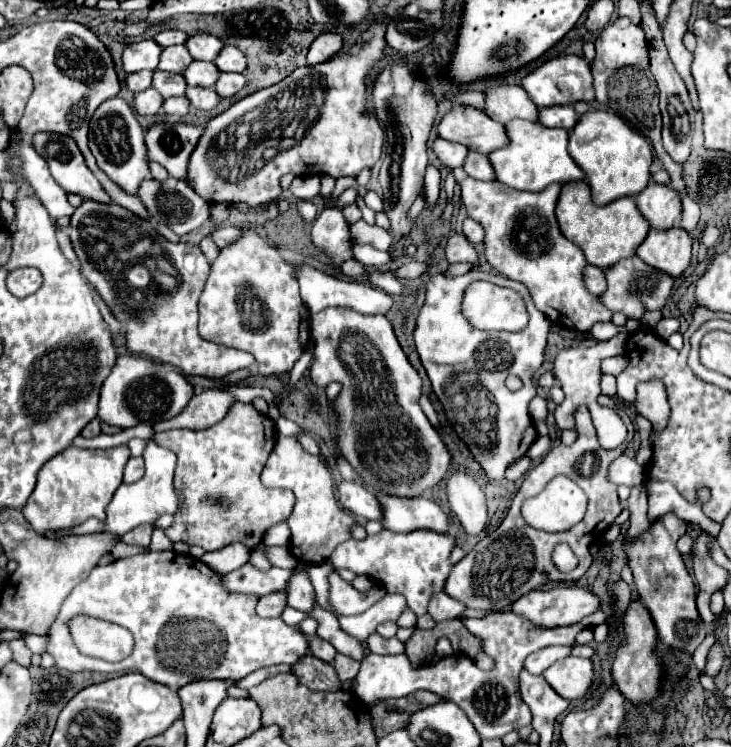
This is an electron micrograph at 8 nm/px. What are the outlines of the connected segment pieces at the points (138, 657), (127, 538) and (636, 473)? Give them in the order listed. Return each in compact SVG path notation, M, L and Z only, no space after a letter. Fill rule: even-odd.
M161 551L161 553L139 553L135 557L125 557L113 561L105 567L95 567L91 575L77 585L71 595L65 599L57 621L49 629L49 645L47 653L51 653L57 661L59 669L67 671L99 671L99 673L127 673L139 671L155 683L167 685L171 689L181 689L187 681L201 681L201 679L221 679L221 681L239 681L249 673L271 667L271 665L293 665L299 657L307 655L307 637L297 629L285 625L279 619L261 619L255 613L257 595L239 595L227 593L219 585L219 575L209 569L203 561L195 559L193 555L181 555L175 551ZM75 615L91 615L103 621L119 623L127 627L135 637L135 647L129 659L121 663L99 663L93 657L85 657L77 651L71 633L69 621Z
M139 525L139 527L135 527L133 531L125 533L125 535L121 537L121 541L127 543L127 545L137 545L137 547L147 549L147 547L149 547L149 541L151 541L151 531L153 531L151 525Z
M621 455L611 463L609 481L613 485L637 485L643 481L643 467L629 455Z

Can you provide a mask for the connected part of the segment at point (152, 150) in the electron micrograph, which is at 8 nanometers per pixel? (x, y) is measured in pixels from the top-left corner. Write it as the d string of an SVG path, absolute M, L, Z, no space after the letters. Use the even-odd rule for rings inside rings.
M175 123L171 127L155 125L145 135L149 159L163 165L171 177L191 185L191 181L187 181L187 159L191 157L201 135L203 127L185 123Z

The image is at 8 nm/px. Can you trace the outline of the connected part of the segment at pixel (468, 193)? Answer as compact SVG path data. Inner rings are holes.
M467 177L461 181L461 203L471 219L485 229L485 257L489 265L523 285L527 285L535 307L545 313L555 325L567 329L589 331L593 323L611 321L611 311L591 295L581 279L587 265L583 251L567 241L555 221L555 203L561 185L547 185L539 193L517 191L499 181L477 181Z

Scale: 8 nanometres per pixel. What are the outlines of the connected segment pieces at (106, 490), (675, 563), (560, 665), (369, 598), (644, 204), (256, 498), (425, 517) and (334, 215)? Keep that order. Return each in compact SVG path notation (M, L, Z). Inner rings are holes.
M127 445L111 449L67 447L63 453L59 453L59 457L51 457L51 461L47 461L47 465L43 465L39 471L35 491L23 509L25 519L39 533L71 529L89 517L105 519L105 507L109 505L117 487L123 483L123 469L127 459Z
M667 513L661 519L653 521L649 531L639 535L637 539L625 539L623 549L629 557L635 589L655 621L661 643L693 655L707 633L707 625L699 619L699 613L695 609L695 585L675 547L677 539L685 533L685 527L687 525L683 519L679 519L675 513Z
M565 657L553 663L543 671L545 681L563 697L563 699L579 699L587 693L593 681L593 665L591 659L581 657Z
M331 571L327 581L329 581L329 605L335 615L359 615L387 593L379 583L375 583L369 593L361 593L351 583L343 581L337 571Z
M649 183L643 193L635 195L635 201L653 229L671 229L681 217L679 195L669 185Z
M235 401L227 415L205 431L171 429L155 433L153 441L177 455L175 491L183 501L179 513L173 515L173 525L165 529L173 543L183 541L201 545L205 551L217 551L233 541L241 541L253 549L271 525L291 515L295 505L293 491L265 489L259 481L261 469L277 441L277 429L253 403Z
M381 493L377 495L377 499L383 505L383 527L391 531L409 533L411 529L431 529L447 533L449 529L445 513L429 499L401 499Z
M323 209L323 213L315 219L311 229L313 243L323 249L339 267L343 261L351 259L351 239L349 225L343 219L341 209Z

